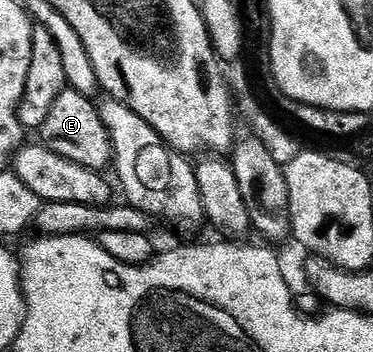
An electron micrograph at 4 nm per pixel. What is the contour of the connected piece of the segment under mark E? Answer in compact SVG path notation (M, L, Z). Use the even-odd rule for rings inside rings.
M69 86L63 88L56 102L52 102L52 110L48 110L48 118L44 118L40 135L45 147L85 168L102 170L105 164L107 167L111 163L114 155L110 130L100 118L98 104L91 97L80 94Z

